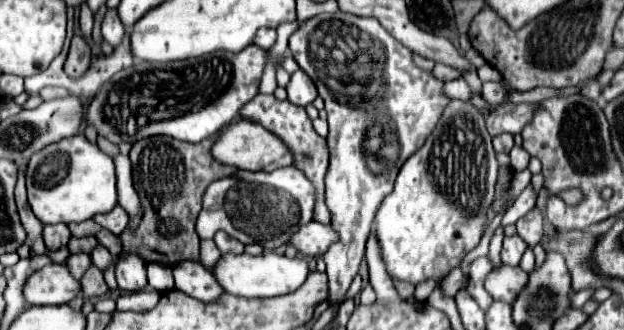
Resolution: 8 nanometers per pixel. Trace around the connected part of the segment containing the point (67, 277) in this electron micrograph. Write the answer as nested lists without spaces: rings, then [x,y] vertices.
[[[59,263],[45,265],[31,273],[23,285],[23,295],[29,305],[63,305],[81,291],[81,285],[71,277],[69,269]]]

